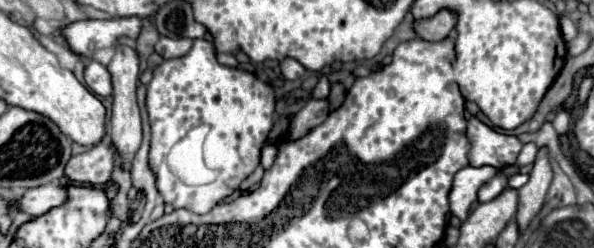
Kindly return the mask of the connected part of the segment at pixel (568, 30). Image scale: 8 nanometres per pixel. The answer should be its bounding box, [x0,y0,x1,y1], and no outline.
[560,17,576,43]

